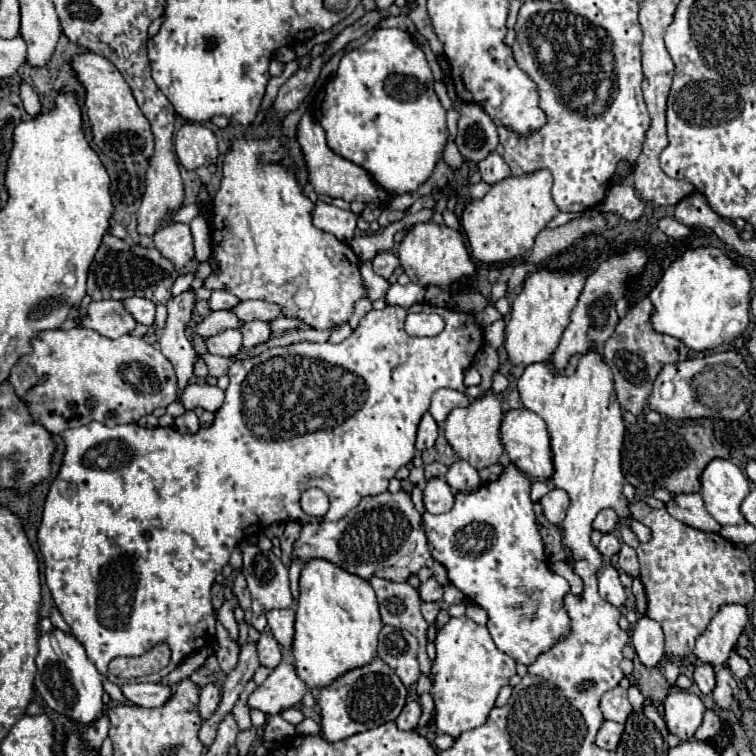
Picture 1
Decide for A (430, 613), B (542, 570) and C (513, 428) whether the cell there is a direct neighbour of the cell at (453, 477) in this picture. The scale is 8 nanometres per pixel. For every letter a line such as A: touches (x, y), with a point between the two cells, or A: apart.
A: apart
B: touches (469, 491)
C: apart

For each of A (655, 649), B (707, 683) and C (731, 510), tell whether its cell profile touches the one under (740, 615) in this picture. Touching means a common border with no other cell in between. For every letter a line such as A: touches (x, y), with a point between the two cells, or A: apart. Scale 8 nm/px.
A: apart
B: touches (707, 663)
C: apart

